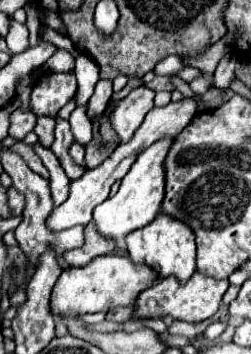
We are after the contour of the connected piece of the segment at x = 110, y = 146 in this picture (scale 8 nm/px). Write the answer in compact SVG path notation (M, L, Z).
M106 115L100 119L94 119L94 139L86 145L86 167L98 167L104 159L110 157L110 153L118 147L116 133L112 131Z

